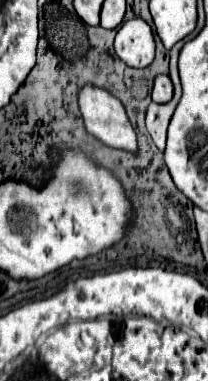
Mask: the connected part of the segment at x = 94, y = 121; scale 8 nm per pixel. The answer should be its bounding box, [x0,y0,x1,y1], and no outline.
[79,86,137,154]

